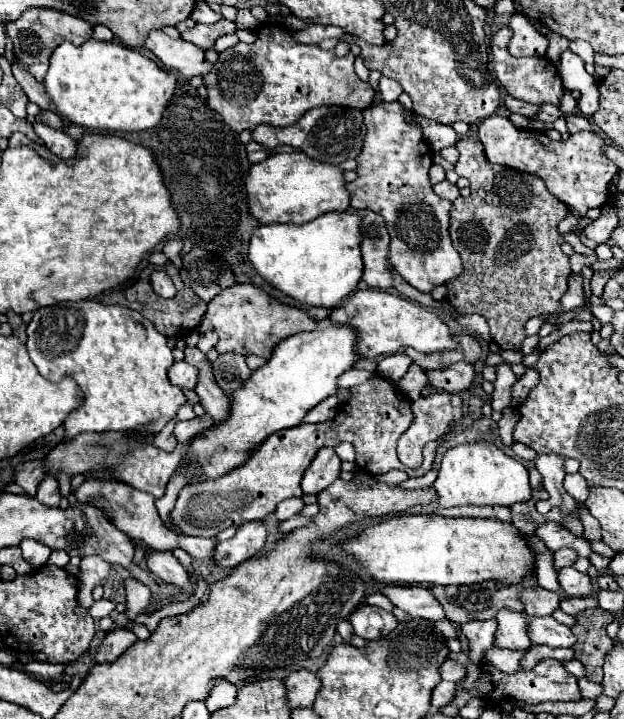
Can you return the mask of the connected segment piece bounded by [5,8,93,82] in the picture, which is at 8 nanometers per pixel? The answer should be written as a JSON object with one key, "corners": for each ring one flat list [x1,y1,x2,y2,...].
{"corners":[[31,8,25,10,19,20,15,22,7,22,5,24,5,34,11,38,13,42,13,50,17,60,23,64,23,68,37,80,43,82,47,68,49,68,49,58,53,54,53,50,69,40,73,44,83,44,93,36,93,26,89,22,85,22,83,18,77,18,73,14,67,14,63,10,47,10,47,8]]}

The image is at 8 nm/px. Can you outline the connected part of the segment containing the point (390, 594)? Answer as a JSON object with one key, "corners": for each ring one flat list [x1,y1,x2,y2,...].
{"corners":[[387,586,383,594,401,610,411,614,413,618,427,618,427,620,445,620,443,606,439,600,433,598,429,588,421,586]]}

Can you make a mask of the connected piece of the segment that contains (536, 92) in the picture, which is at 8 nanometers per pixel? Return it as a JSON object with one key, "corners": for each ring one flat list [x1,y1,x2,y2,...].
{"corners":[[505,26,495,34,495,38,491,42,493,70,495,70,499,84,507,90,507,94,511,94,513,98,519,98,523,102,529,102,529,104,541,104,541,102,559,104,559,98,563,96,565,88,561,84,561,76,557,72,557,66,545,56,543,58,515,58,513,54,507,54,509,40,511,40,511,30]]}

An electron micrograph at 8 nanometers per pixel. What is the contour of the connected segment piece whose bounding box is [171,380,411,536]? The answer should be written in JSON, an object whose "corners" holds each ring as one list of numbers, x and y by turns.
{"corners":[[387,380,365,382,351,388,351,394,351,400,339,406,333,420,279,430,267,436,241,466,215,480,187,484,177,496,171,522,189,536,217,536,229,526,239,526,249,520,263,520,267,514,275,512,281,500,303,496,299,486,301,476,317,450,323,446,337,446,341,440,353,444,357,466,373,476,387,474,393,468,405,470,405,466,397,460,397,440,409,428,409,398,395,390]]}

